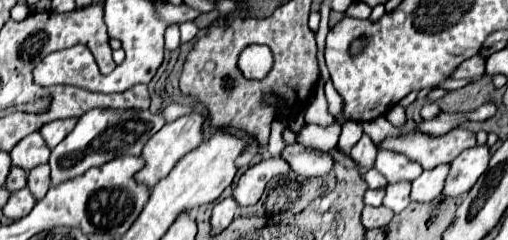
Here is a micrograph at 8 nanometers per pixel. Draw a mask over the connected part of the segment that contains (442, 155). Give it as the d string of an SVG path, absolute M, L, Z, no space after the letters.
M408 119L401 127L407 131L402 138L388 138L386 144L382 144L384 150L392 150L398 154L406 154L412 160L420 162L424 170L432 170L440 164L450 164L462 150L476 146L476 134L464 128L456 128L454 132L448 132L446 136L440 136L436 140L426 138L425 134L416 132L416 122Z

